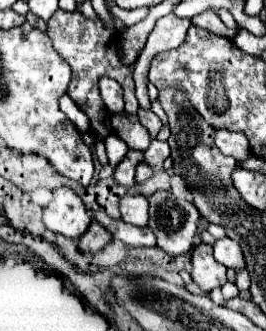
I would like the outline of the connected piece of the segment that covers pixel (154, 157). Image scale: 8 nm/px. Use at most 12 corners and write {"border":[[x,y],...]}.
{"border":[[152,141],[144,151],[144,161],[154,173],[162,169],[170,155],[166,141]]}

